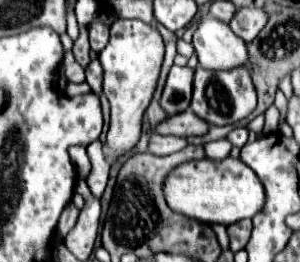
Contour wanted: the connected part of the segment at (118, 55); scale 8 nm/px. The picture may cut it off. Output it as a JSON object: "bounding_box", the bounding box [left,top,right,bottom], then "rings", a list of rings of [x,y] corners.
{"bounding_box":[100,18,164,164],"rings":[[[116,18],[110,26],[110,42],[100,52],[100,64],[104,70],[102,90],[110,102],[110,128],[106,136],[106,144],[112,150],[108,160],[114,164],[120,156],[130,152],[142,134],[142,116],[154,96],[160,66],[164,58],[164,42],[162,36],[150,24],[140,20],[124,20]]]}

